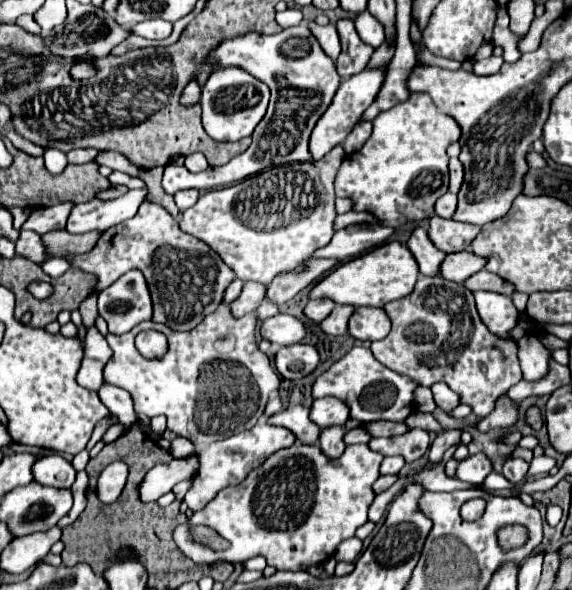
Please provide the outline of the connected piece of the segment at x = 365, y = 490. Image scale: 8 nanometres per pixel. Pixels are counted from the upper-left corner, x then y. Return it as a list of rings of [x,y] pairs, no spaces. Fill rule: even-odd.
[[[295,441],[293,447],[281,449],[273,453],[261,467],[253,469],[247,479],[237,487],[225,487],[209,505],[201,511],[195,511],[187,525],[179,525],[173,533],[175,543],[179,549],[195,563],[243,563],[255,555],[267,559],[267,565],[275,567],[277,571],[307,571],[309,565],[325,563],[337,549],[343,539],[355,535],[357,527],[367,521],[367,507],[373,501],[371,485],[379,477],[379,463],[383,455],[371,451],[367,445],[349,445],[339,459],[329,459],[321,453],[319,447],[307,447]],[[191,525],[209,525],[221,537],[225,537],[231,547],[227,551],[215,551],[203,543],[197,543],[191,537]]]

